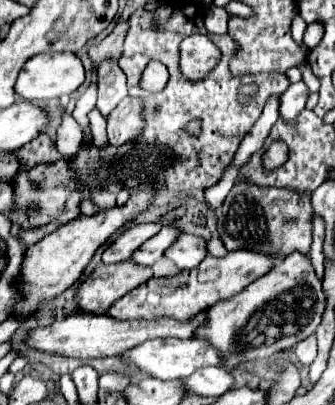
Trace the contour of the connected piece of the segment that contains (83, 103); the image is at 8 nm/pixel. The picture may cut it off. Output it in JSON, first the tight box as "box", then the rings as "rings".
{"box":[73,82,97,148],"rings":[[[93,82],[93,84],[85,90],[85,94],[77,100],[77,106],[75,106],[75,110],[73,110],[73,118],[79,122],[79,126],[81,126],[81,130],[83,130],[83,148],[89,148],[89,142],[87,142],[87,138],[85,138],[85,132],[87,132],[87,128],[89,128],[89,118],[87,118],[87,114],[95,108],[95,100],[97,100],[97,84]]]}

